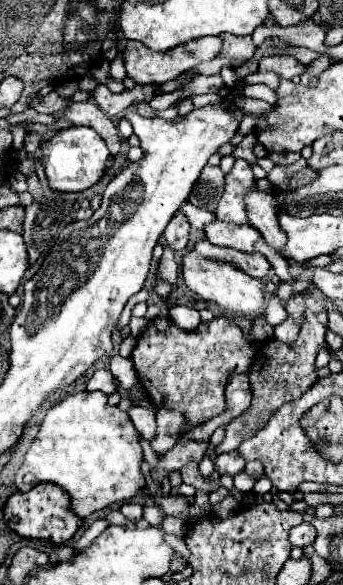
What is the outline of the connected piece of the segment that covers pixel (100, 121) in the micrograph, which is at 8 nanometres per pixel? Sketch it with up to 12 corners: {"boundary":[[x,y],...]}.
{"boundary":[[73,102],[65,118],[89,126],[117,156],[119,130],[95,102]]}

